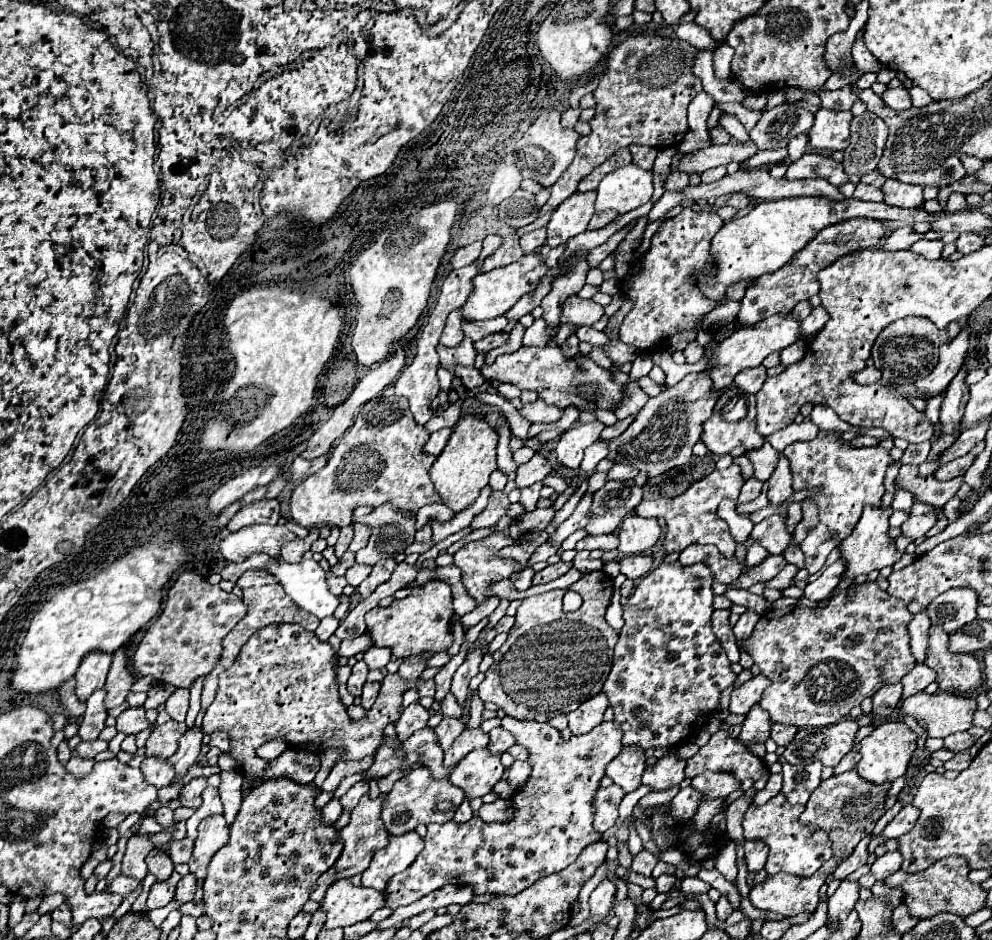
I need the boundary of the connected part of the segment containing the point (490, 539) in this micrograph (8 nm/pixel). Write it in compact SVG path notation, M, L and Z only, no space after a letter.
M508 528L502 530L502 532L492 532L488 534L486 538L482 540L476 540L476 542L470 542L466 544L464 548L460 548L456 554L454 554L454 566L458 566L462 570L462 584L466 588L466 592L476 600L476 604L484 604L490 596L494 596L490 592L490 588L504 580L504 578L510 578L514 572L520 572L524 566L518 564L514 558L502 558L498 552L504 548L504 546L510 546L514 544L516 540L510 538L510 532Z

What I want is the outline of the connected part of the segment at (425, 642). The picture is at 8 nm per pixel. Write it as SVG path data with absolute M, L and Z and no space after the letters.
M434 580L414 588L406 598L394 600L386 608L382 606L372 608L366 614L366 626L376 646L386 646L392 650L392 656L406 658L412 654L422 654L426 650L430 652L448 650L452 644L452 630L450 630L452 616L454 610L452 610L450 586L446 582Z

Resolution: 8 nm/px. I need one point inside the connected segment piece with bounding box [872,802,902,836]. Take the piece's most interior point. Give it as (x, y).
(883, 822)

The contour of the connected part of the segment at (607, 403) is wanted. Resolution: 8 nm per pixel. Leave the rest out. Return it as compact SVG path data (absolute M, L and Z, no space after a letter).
M546 344L544 348L526 348L522 346L514 354L502 354L496 358L492 366L482 368L482 376L486 380L500 380L518 386L520 390L532 390L546 404L556 404L562 408L576 406L582 412L594 410L614 410L618 402L624 398L624 384L614 382L614 372L600 368L588 356L566 358L562 350L554 344Z

